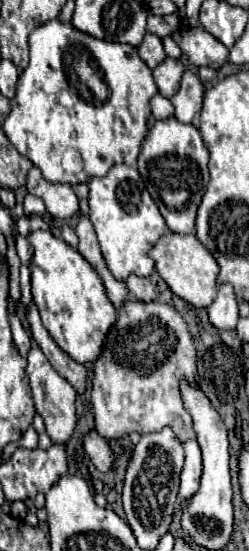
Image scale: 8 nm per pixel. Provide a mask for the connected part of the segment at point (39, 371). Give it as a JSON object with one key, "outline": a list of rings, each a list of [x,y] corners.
{"outline":[[[32,346],[30,354],[28,354],[26,372],[30,378],[30,388],[34,394],[36,410],[44,418],[44,424],[46,424],[46,434],[52,438],[52,442],[66,444],[76,428],[76,406],[74,406],[76,390],[74,390],[74,386],[48,362],[48,358],[42,354],[42,350],[38,346]]]}

